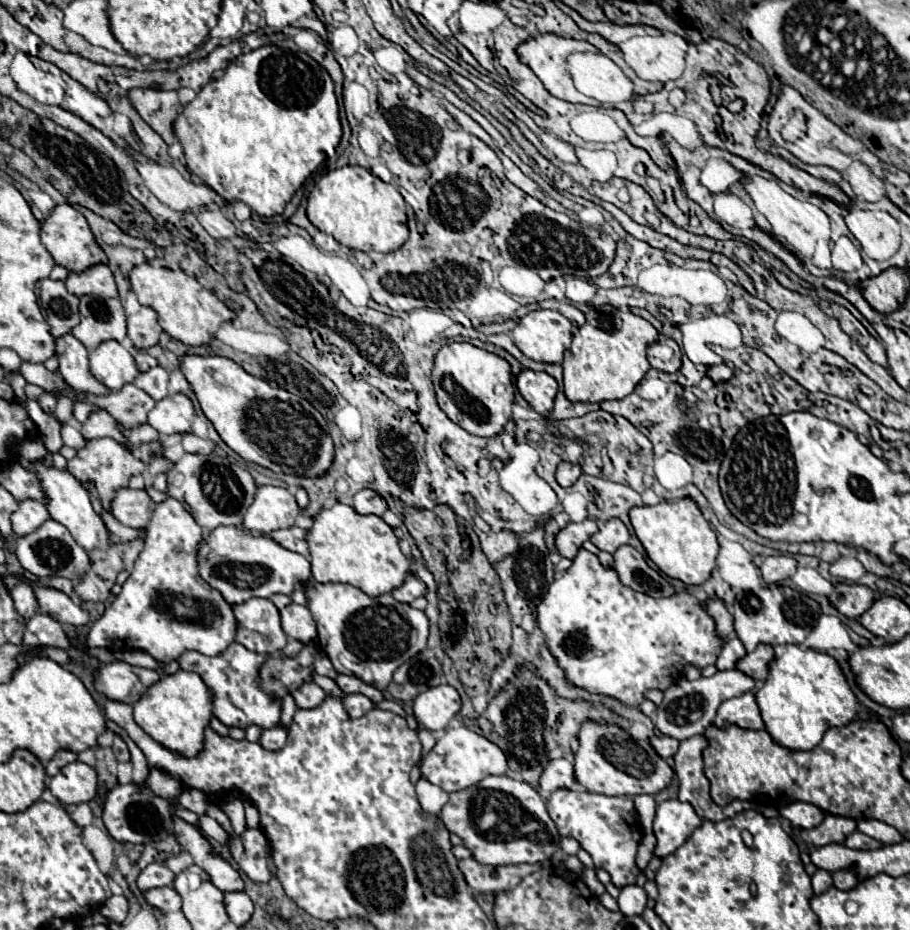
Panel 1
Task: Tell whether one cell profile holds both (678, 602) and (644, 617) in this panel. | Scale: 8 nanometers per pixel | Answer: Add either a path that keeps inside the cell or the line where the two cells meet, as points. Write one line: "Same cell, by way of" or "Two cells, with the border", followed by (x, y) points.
Same cell, by way of (647, 624)

